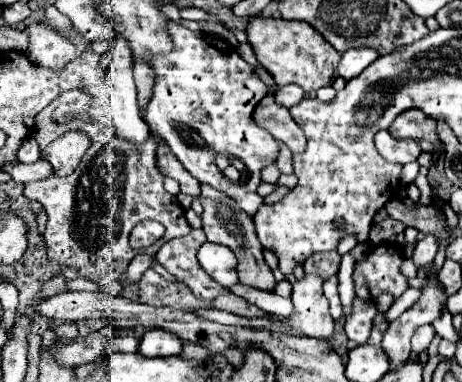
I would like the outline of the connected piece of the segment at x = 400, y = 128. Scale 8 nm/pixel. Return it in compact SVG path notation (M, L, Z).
M409 109L397 117L397 121L389 127L395 137L413 137L421 141L423 151L435 151L435 147L441 147L441 139L435 129L435 121L425 117L425 113L419 113L419 109Z

